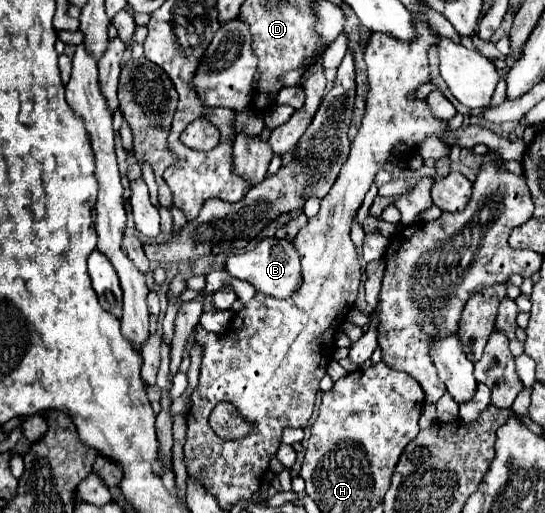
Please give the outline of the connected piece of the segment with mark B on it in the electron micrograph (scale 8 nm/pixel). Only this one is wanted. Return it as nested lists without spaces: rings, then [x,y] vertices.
[[[266,237],[262,239],[252,251],[248,253],[240,253],[240,255],[230,255],[226,259],[226,271],[240,279],[240,281],[248,281],[250,285],[254,285],[256,291],[264,293],[264,295],[272,295],[276,299],[286,299],[290,297],[296,287],[300,285],[302,277],[300,277],[300,257],[294,251],[294,247],[290,245],[290,241],[278,241],[274,237]]]

